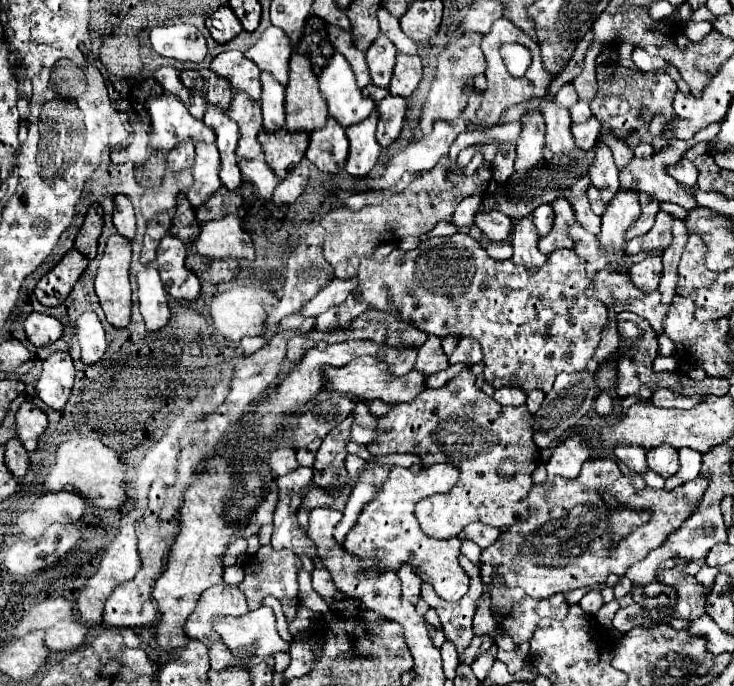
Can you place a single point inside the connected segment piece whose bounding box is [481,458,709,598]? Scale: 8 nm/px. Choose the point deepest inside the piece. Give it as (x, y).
(563, 544)

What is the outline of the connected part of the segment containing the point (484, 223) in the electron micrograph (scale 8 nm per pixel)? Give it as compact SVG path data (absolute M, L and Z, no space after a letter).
M479 210L475 224L489 240L507 240L511 234L511 218L499 210Z

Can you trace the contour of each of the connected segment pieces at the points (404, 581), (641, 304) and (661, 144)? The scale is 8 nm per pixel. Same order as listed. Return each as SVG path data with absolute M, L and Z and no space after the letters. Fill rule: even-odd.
M403 564L399 570L397 570L399 578L401 578L401 586L403 586L403 598L409 600L411 604L417 604L419 600L419 592L421 592L421 578L413 572L411 566Z
M653 290L651 294L645 294L645 298L641 300L633 300L633 302L625 302L625 306L613 306L615 312L635 312L639 318L647 320L651 324L651 328L655 330L657 336L663 334L663 320L669 312L669 304L663 304L661 300L661 292Z
M599 64L597 66L597 82L599 90L595 100L591 102L593 114L601 120L601 124L611 130L615 136L629 140L633 144L637 142L649 142L657 152L665 150L669 146L669 140L663 136L663 128L673 122L673 98L677 92L677 86L669 74L663 72L637 72L623 68L619 64ZM641 110L651 110L653 118L649 122L643 120Z

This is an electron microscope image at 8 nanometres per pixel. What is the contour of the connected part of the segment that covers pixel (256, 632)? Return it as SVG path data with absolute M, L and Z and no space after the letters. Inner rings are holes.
M263 606L257 612L249 612L243 618L227 618L225 622L215 622L215 632L223 638L229 650L247 652L251 646L267 648L267 652L251 652L255 656L271 656L275 652L285 652L287 644L277 632L277 620L273 608Z

